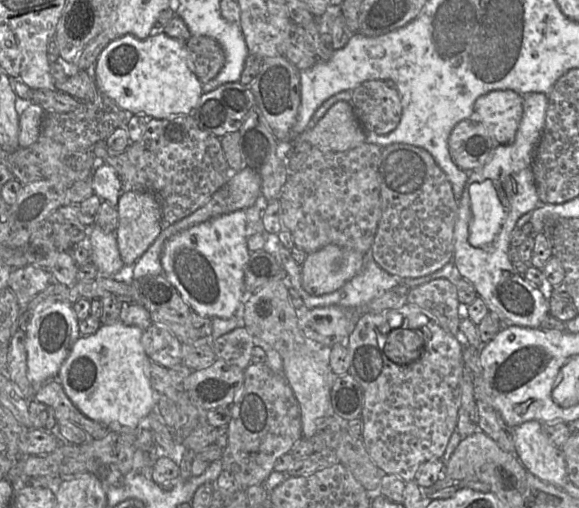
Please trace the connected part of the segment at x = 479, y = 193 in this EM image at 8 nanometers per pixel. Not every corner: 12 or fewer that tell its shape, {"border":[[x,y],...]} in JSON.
{"border":[[548,95],[523,96],[515,141],[469,172],[455,273],[502,328],[540,328],[540,288],[509,258],[541,203],[533,157]]}

